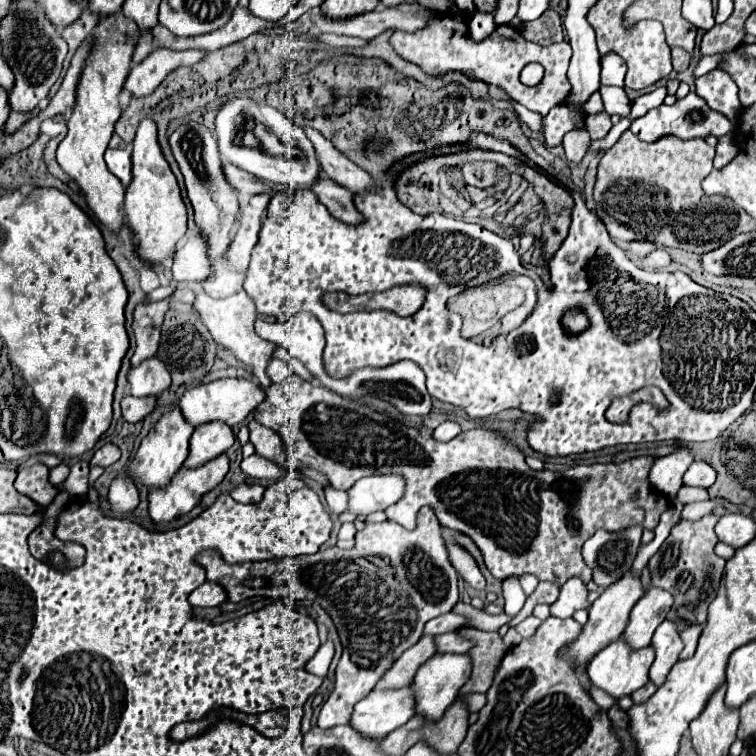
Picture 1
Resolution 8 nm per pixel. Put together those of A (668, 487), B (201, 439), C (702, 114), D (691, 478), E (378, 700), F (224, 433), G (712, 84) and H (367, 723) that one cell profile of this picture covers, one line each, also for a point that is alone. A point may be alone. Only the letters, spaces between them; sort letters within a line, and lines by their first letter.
A
B F
C
D
E H
G

